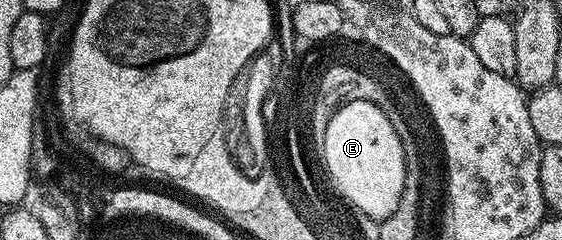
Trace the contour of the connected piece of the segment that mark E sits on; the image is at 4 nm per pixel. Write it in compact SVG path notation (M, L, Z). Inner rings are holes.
M367 101L343 105L333 114L326 129L326 163L330 176L342 197L372 216L391 217L403 197L403 143L395 133L395 123L383 111Z

